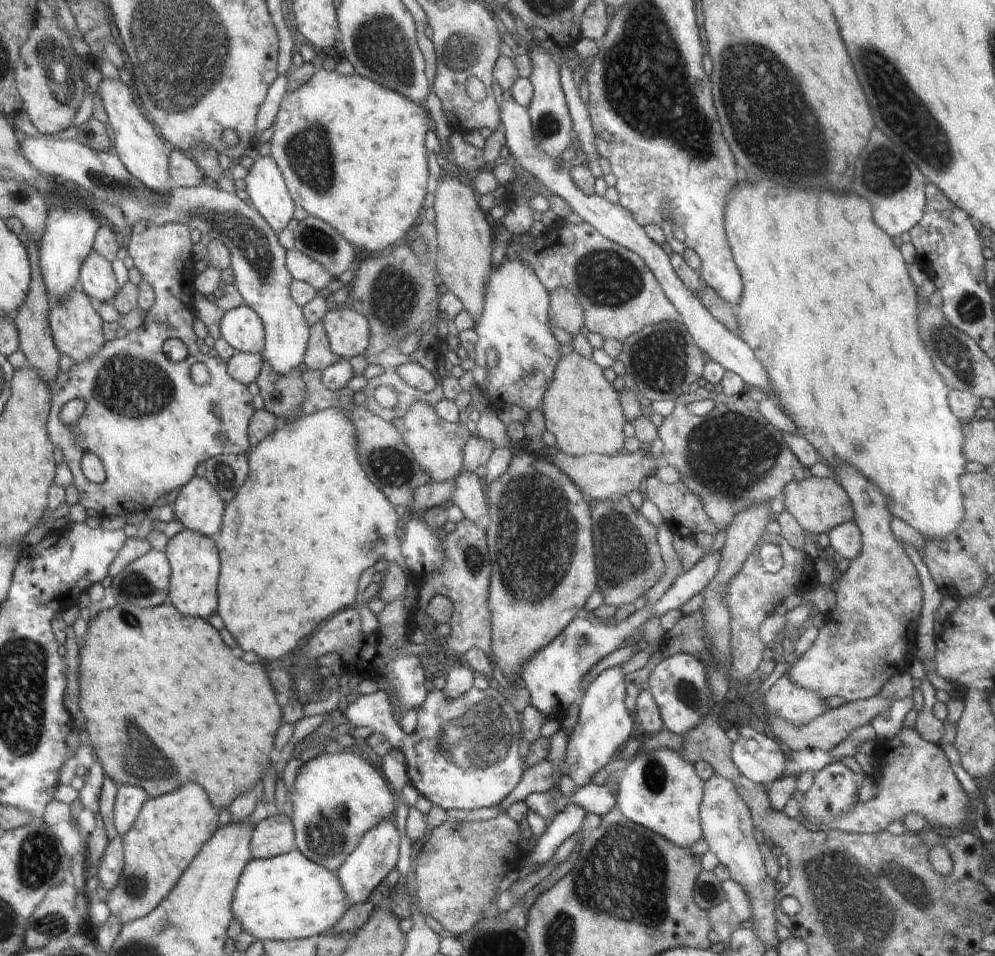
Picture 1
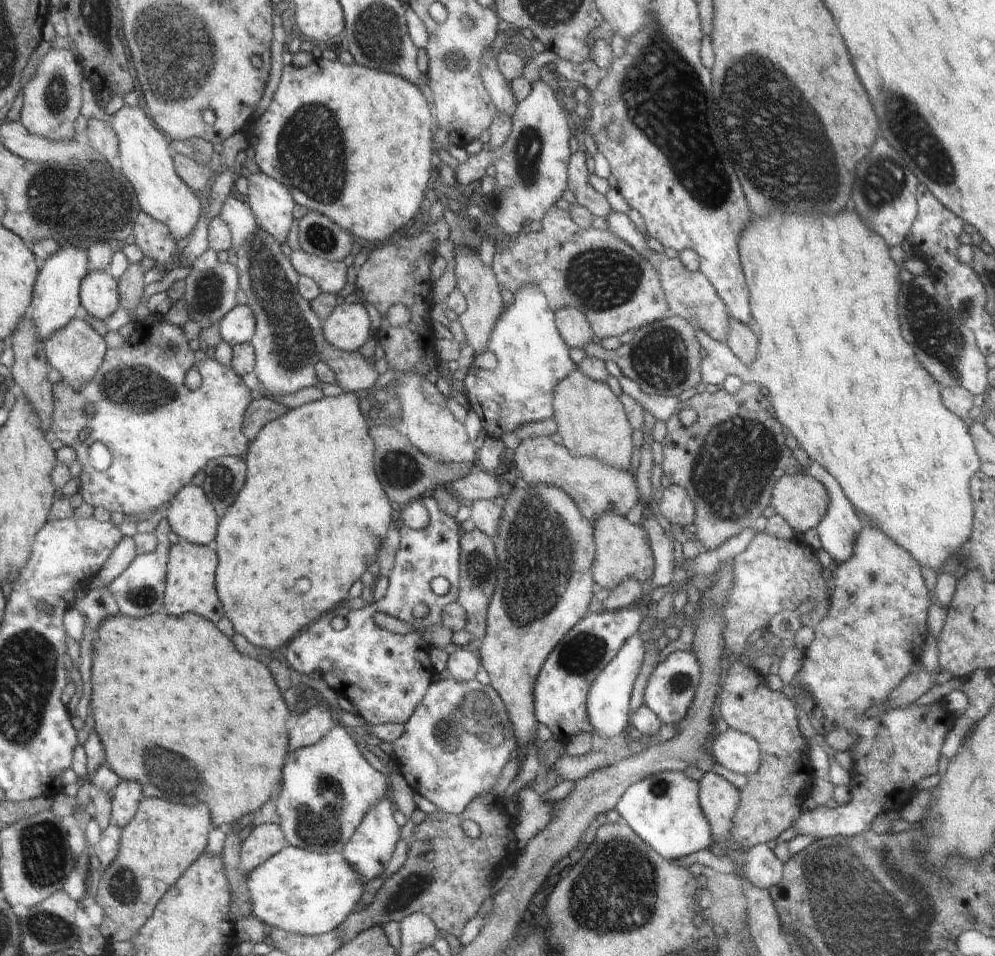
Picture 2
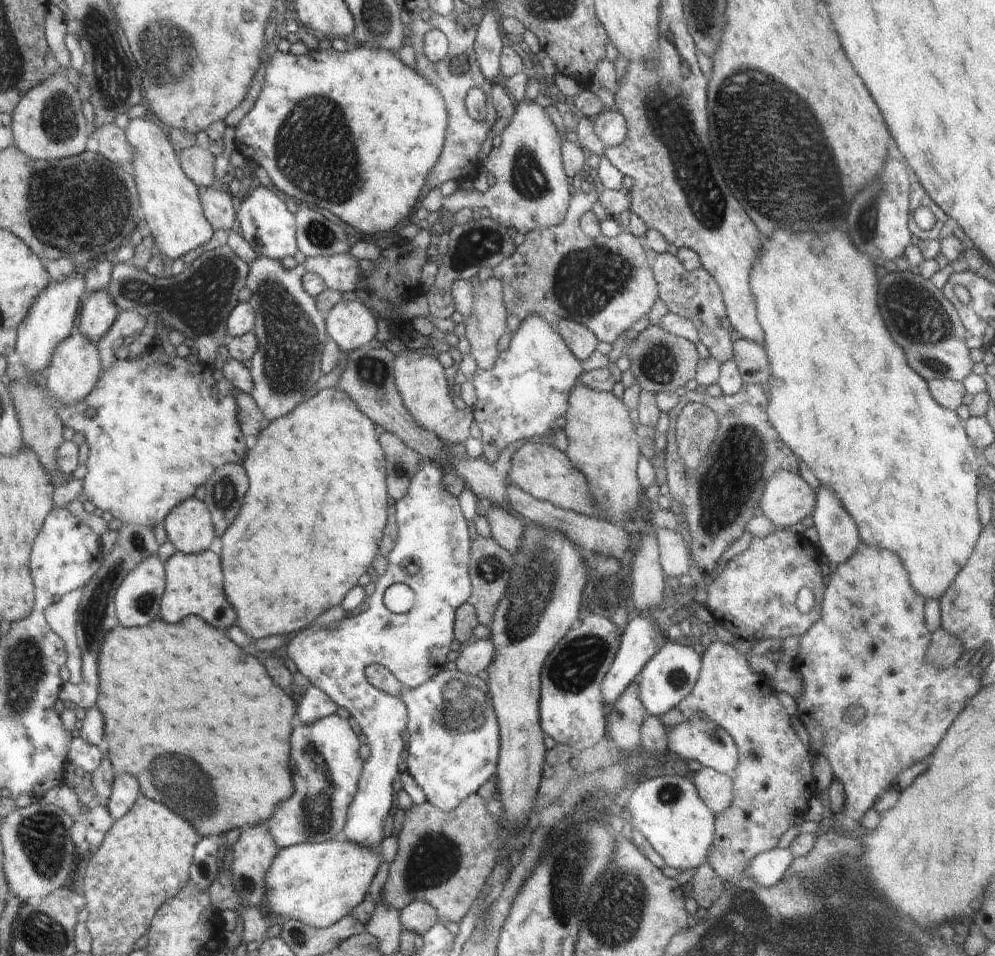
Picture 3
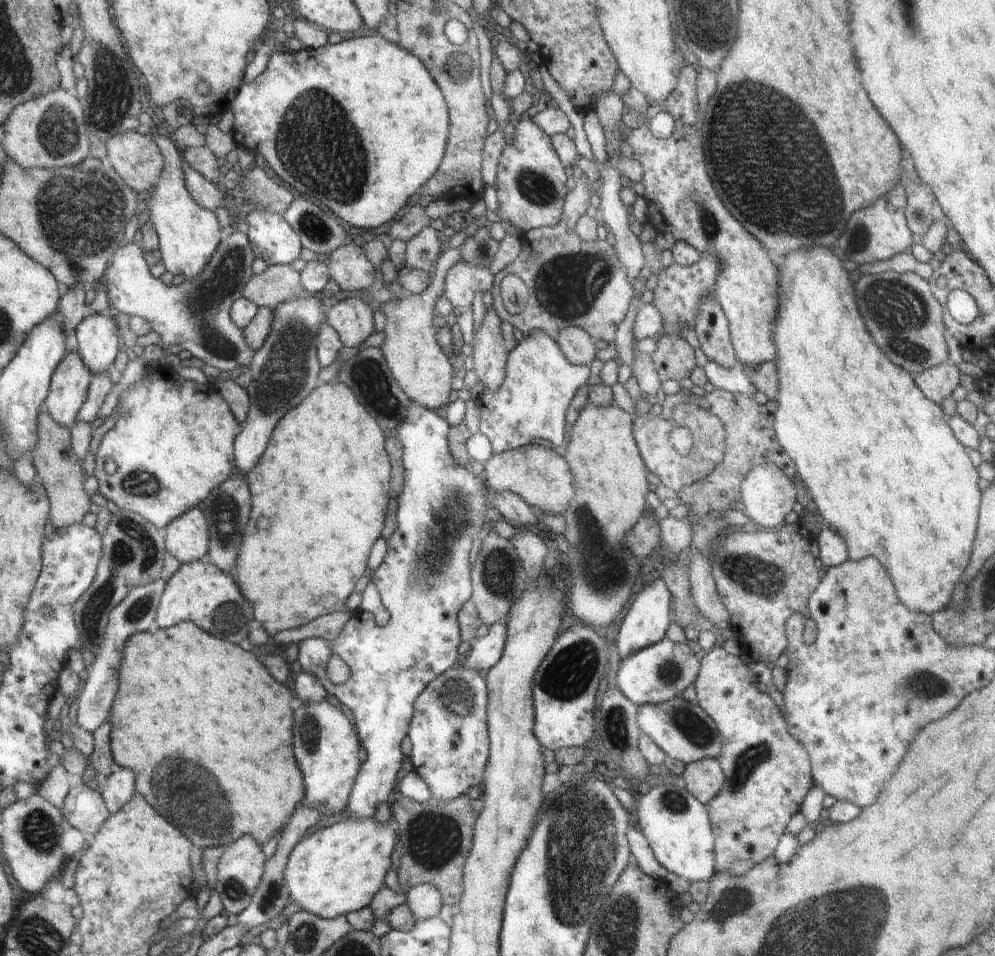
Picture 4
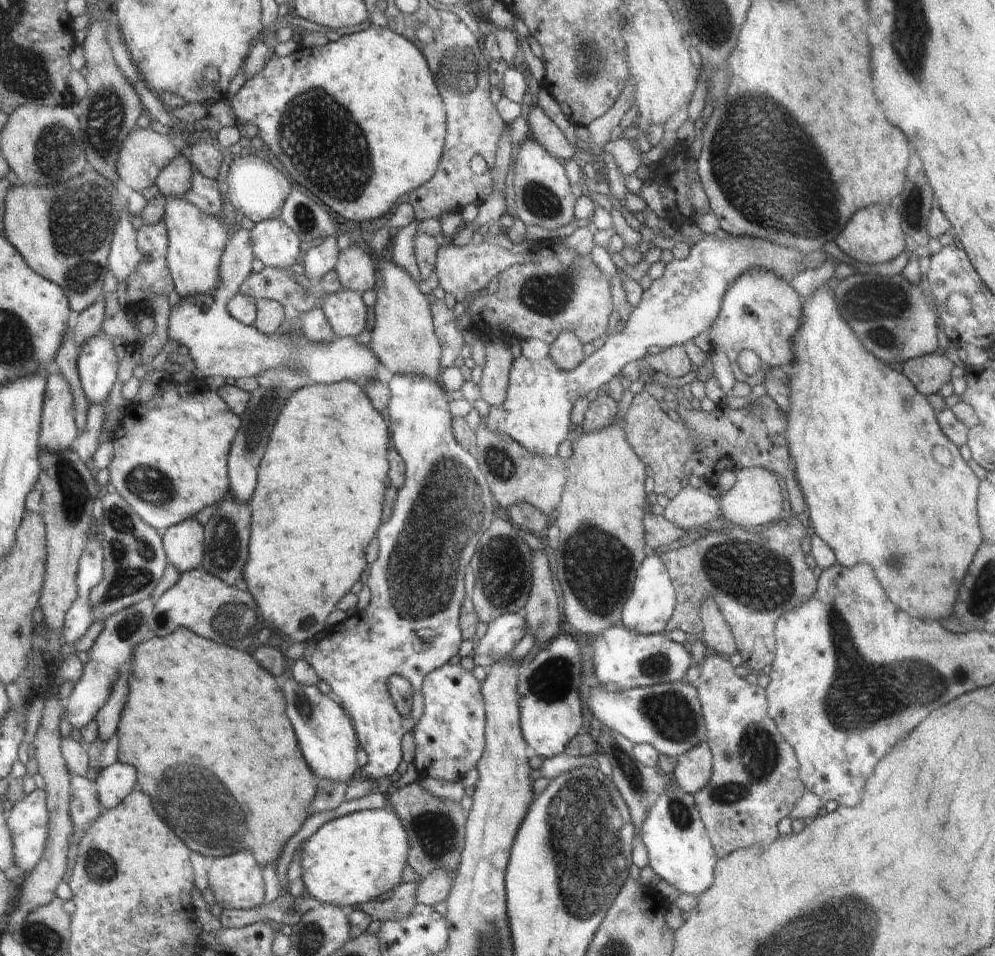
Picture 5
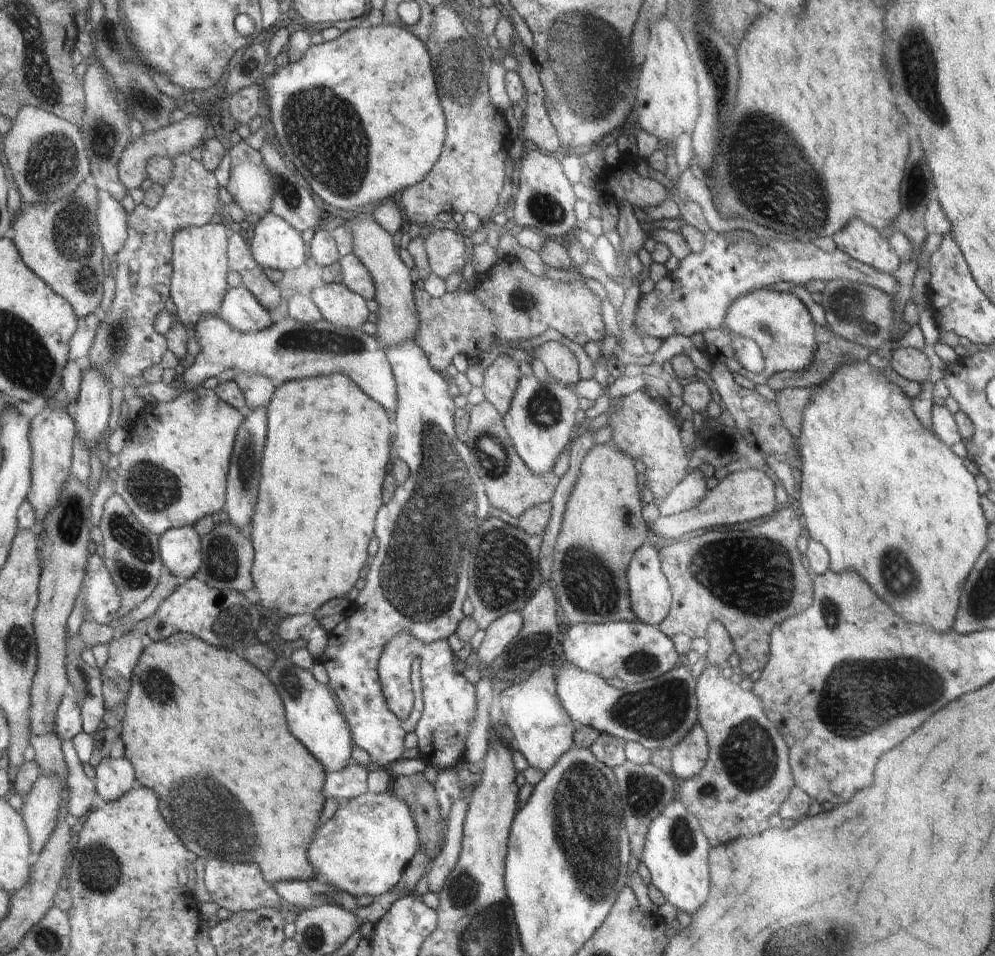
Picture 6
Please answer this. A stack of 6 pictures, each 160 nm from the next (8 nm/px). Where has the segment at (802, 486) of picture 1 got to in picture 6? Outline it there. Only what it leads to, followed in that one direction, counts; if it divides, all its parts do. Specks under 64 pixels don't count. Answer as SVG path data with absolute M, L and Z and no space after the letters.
M742 469L732 472L708 492L701 505L692 512L675 515L660 515L653 523L653 532L666 538L668 542L679 540L681 535L700 528L731 527L733 524L752 522L768 516L776 508L774 484L764 471Z

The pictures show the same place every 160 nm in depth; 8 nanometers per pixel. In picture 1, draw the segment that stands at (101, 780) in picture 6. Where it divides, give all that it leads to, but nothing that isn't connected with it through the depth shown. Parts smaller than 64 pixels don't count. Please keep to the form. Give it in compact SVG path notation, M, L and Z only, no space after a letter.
M119 785L115 796L113 823L120 836L132 828L142 812L142 802L148 799L142 787Z

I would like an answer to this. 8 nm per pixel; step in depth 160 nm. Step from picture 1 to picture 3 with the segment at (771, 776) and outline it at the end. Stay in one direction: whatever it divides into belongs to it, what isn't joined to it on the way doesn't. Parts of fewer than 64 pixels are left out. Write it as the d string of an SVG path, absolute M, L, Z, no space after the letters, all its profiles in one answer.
M699 715L691 717L689 722L677 724L667 731L668 750L675 752L686 762L696 760L704 767L710 767L722 774L732 776L739 765L739 746L731 734L710 718L703 720Z

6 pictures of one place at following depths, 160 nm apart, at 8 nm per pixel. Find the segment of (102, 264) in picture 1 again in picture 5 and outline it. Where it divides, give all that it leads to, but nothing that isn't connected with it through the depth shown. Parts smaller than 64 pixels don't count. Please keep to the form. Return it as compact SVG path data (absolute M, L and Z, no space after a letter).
M94 335L83 344L79 358L81 377L92 403L103 404L117 380L119 360L112 341Z

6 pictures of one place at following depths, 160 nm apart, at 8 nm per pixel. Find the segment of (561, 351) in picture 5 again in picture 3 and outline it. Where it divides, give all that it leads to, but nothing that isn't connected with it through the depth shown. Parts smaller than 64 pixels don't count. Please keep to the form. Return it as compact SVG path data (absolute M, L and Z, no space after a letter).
M564 319L559 322L557 329L560 330L563 341L570 347L571 353L581 361L586 360L596 350L599 340L583 324Z

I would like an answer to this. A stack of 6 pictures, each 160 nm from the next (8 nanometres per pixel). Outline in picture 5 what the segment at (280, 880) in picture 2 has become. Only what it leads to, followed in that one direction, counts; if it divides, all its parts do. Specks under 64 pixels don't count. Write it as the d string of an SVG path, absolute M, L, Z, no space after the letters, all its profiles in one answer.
M372 809L361 810L331 821L326 821L316 832L305 841L302 849L301 878L310 897L314 897L322 905L334 905L345 911L366 903L368 898L376 898L378 894L390 892L394 884L400 882L402 868L409 856L409 838L398 810Z

